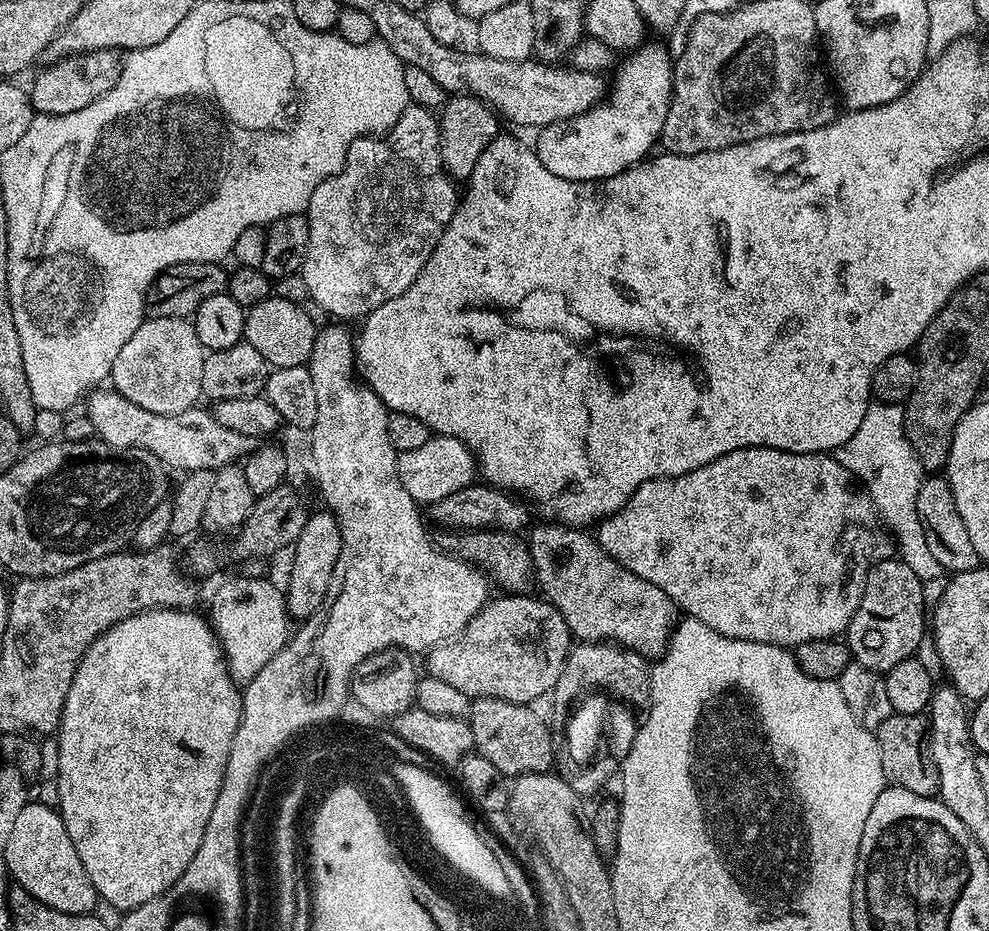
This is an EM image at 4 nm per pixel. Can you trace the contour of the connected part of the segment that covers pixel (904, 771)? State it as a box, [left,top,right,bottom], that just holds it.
[874,712,940,797]

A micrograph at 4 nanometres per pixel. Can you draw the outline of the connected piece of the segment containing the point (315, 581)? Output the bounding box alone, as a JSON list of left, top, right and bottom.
[286,510,342,618]

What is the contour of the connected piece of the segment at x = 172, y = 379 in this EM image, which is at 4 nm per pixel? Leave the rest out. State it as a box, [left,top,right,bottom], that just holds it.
[110,316,205,416]

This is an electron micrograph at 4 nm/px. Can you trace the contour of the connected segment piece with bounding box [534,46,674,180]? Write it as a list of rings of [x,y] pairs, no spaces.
[[[641,46],[627,57],[628,61],[621,63],[615,69],[616,81],[611,81],[610,95],[603,102],[596,105],[595,108],[590,109],[586,114],[578,114],[569,120],[559,120],[553,124],[547,124],[544,128],[539,129],[538,135],[540,136],[534,141],[536,156],[542,162],[542,166],[546,166],[546,170],[550,170],[550,174],[558,174],[558,178],[570,178],[571,180],[605,180],[619,172],[625,172],[627,168],[634,168],[637,164],[641,163],[653,151],[651,150],[655,144],[664,135],[664,123],[666,122],[666,114],[670,110],[670,102],[672,101],[672,70],[674,67],[673,57],[668,57],[668,52],[664,48],[648,48],[649,46]]]

